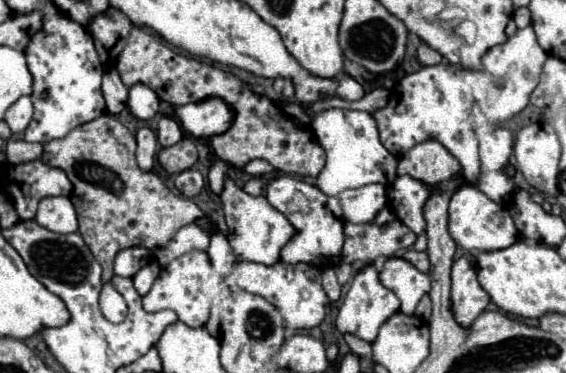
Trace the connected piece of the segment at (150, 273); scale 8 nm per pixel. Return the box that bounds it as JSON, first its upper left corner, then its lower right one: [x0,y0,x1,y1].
[133,263,159,295]

